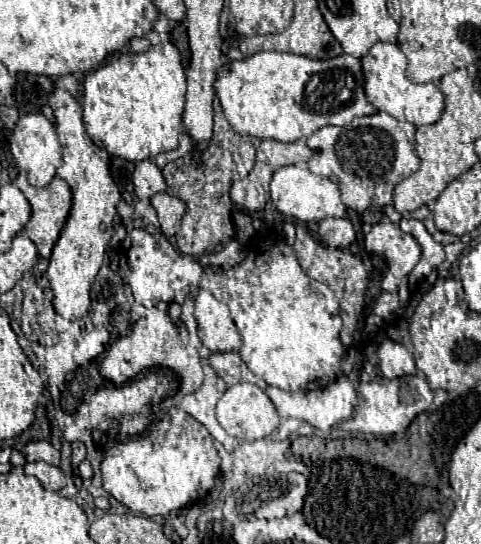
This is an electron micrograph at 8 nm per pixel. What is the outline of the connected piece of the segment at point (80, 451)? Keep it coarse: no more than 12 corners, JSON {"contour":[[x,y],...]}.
{"contour":[[72,442],[72,470],[78,474],[78,464],[86,458],[82,442]]}

